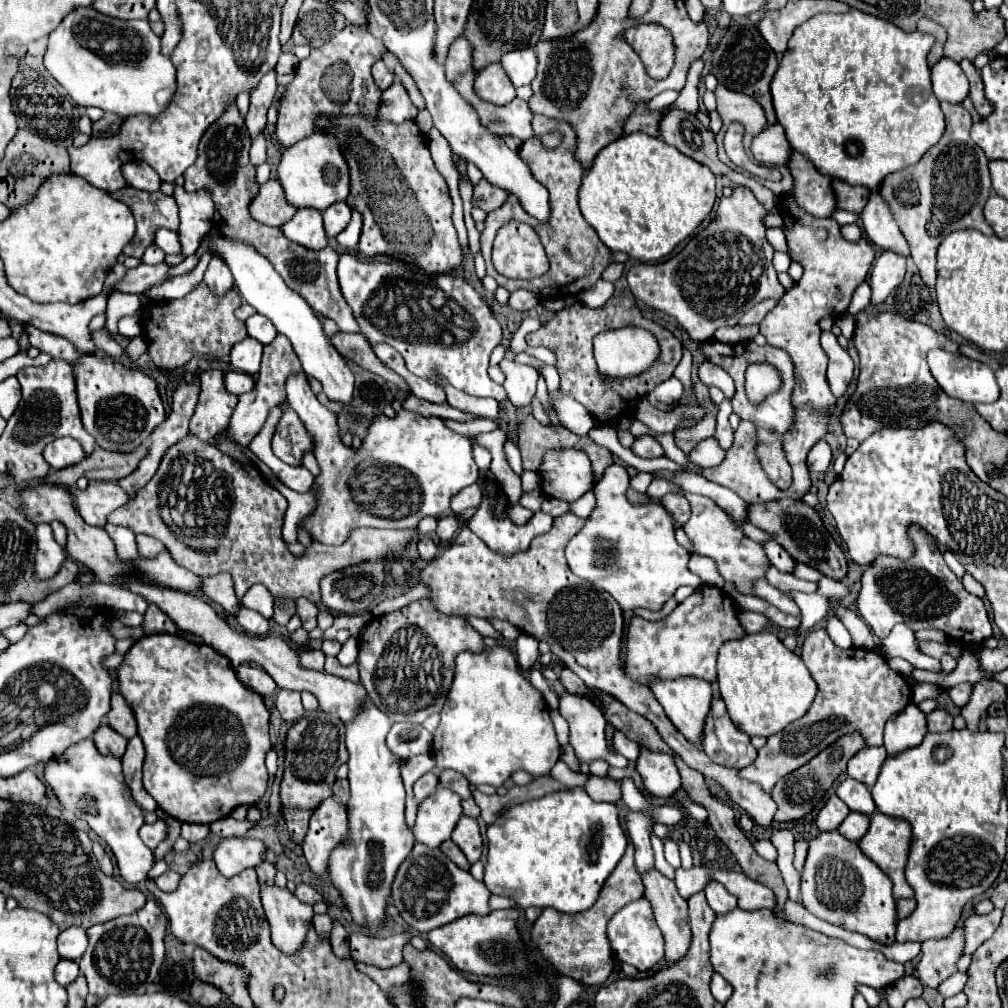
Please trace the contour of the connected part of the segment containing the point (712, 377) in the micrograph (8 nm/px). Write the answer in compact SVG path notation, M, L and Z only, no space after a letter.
M704 362L698 368L698 378L706 384L706 386L718 386L726 398L734 396L734 382L730 378L730 374L726 374L726 370L722 370L720 366L712 364L712 362Z

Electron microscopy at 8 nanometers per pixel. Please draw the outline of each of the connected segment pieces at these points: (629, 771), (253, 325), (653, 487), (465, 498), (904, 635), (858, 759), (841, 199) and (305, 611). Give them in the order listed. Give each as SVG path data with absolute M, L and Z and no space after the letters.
M610 766L608 770L608 776L616 780L622 779L624 777L631 777L633 778L634 783L636 784L637 788L643 794L646 793L646 790L642 782L642 778L638 774L635 768L632 768L632 767L616 768L616 767Z
M254 314L246 320L246 330L248 330L248 336L258 340L260 344L270 344L278 334L272 322L260 314Z
M656 478L650 482L650 486L648 486L648 490L646 490L646 494L654 500L654 498L662 498L666 492L674 492L674 490L678 490L672 482L666 482L666 480L662 480L662 478Z
M472 484L464 490L460 490L454 498L452 498L452 510L456 514L462 514L462 510L468 510L468 508L478 508L480 506L480 488L478 484Z
M894 626L888 638L880 642L880 648L886 656L900 656L912 662L916 668L926 668L926 670L940 670L940 662L936 658L930 658L920 652L914 630L908 626Z
M866 746L848 762L848 776L866 784L868 788L876 784L880 768L888 758L884 746Z
M832 180L832 188L836 194L836 208L848 210L854 214L860 214L870 198L868 190L862 190L862 186L850 186L842 180Z
M300 598L300 600L296 600L296 612L302 618L302 628L304 630L314 630L316 628L316 614L318 614L316 604L312 604L306 598Z

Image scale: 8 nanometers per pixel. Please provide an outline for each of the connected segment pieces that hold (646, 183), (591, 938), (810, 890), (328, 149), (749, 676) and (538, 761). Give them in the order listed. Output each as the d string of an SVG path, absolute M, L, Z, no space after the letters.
M634 132L614 140L596 154L592 166L584 172L578 198L584 218L590 226L594 226L600 240L610 250L626 252L642 262L656 262L668 256L712 212L716 200L714 184L716 176L708 166L702 166L672 146L666 146L666 142L660 138L650 138L644 132Z
M628 844L618 866L604 882L594 906L588 908L586 912L578 912L578 914L564 914L554 908L544 908L532 926L532 942L540 950L540 956L558 974L570 976L586 986L600 986L608 980L608 976L614 968L606 926L608 926L610 918L622 906L626 906L626 902L632 902L632 900L640 898L642 894L644 894L644 886L642 886L638 870L634 866L634 846Z
M820 832L810 840L808 858L802 870L800 900L814 916L846 930L868 936L870 940L890 946L894 944L894 926L898 922L896 902L890 878L862 854L856 842L834 832Z
M316 132L298 144L284 150L282 160L278 164L278 182L284 188L286 202L294 208L314 208L314 210L326 210L334 202L346 200L350 178L348 178L348 166L340 152L338 142L334 142L332 136Z
M758 632L746 634L740 640L730 640L718 652L718 684L722 700L732 722L748 736L772 736L798 720L810 708L816 696L812 680L802 658L790 652L776 634Z
M504 646L486 648L480 654L472 652L458 654L454 682L440 716L442 718L434 732L434 746L432 746L436 768L438 770L450 768L462 772L474 786L490 784L498 788L518 770L526 770L534 778L540 778L550 774L550 768L560 758L560 744L556 740L556 730L550 718L550 710L546 710L544 698L520 672L516 658Z

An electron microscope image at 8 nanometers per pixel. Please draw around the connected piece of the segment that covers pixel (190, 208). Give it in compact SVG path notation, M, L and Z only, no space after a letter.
M174 186L174 198L180 206L180 254L167 255L165 262L177 265L190 254L196 252L200 238L212 228L214 202L210 200L210 190L186 192L182 186Z

